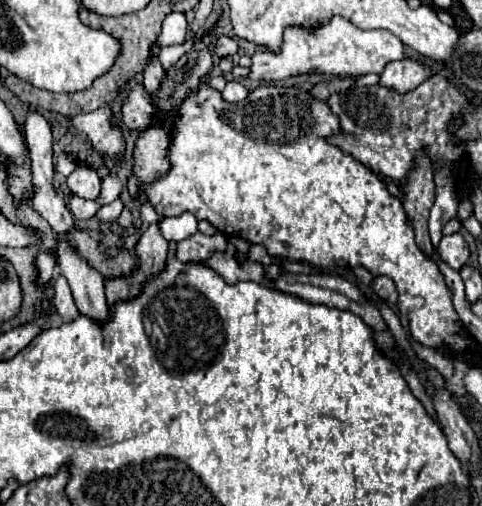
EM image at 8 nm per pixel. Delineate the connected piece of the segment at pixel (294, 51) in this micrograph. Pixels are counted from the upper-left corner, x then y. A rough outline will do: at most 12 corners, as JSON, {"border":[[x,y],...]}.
{"border":[[335,16],[287,28],[281,52],[257,52],[247,78],[273,82],[311,70],[381,74],[407,58],[383,28]]}

